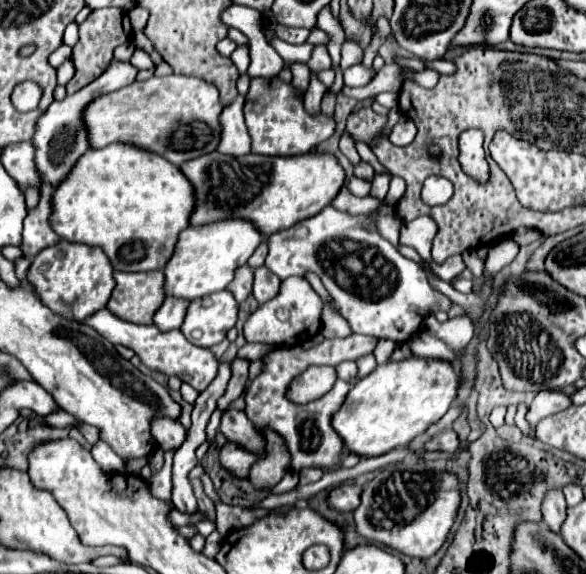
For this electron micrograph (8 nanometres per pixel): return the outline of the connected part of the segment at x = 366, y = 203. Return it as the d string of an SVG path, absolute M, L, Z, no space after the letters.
M345 186L341 188L341 192L335 196L335 200L331 202L331 206L335 206L341 212L349 212L349 214L369 214L373 210L377 210L381 204L379 198L373 196L365 196L365 198L357 198L353 196Z

